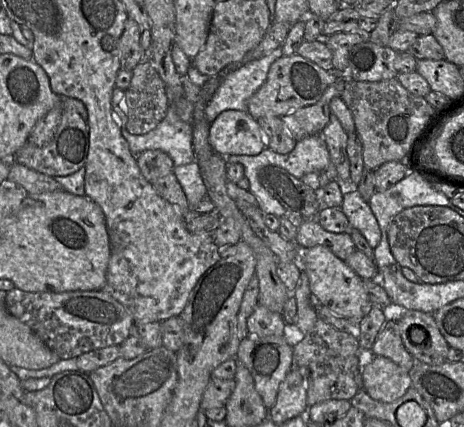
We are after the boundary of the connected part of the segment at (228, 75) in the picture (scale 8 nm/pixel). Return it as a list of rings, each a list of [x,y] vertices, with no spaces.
[[[278,47],[269,54],[222,74],[220,85],[205,109],[207,120],[212,123],[226,110],[247,112],[249,98],[262,86],[267,78],[271,64],[283,55]]]

